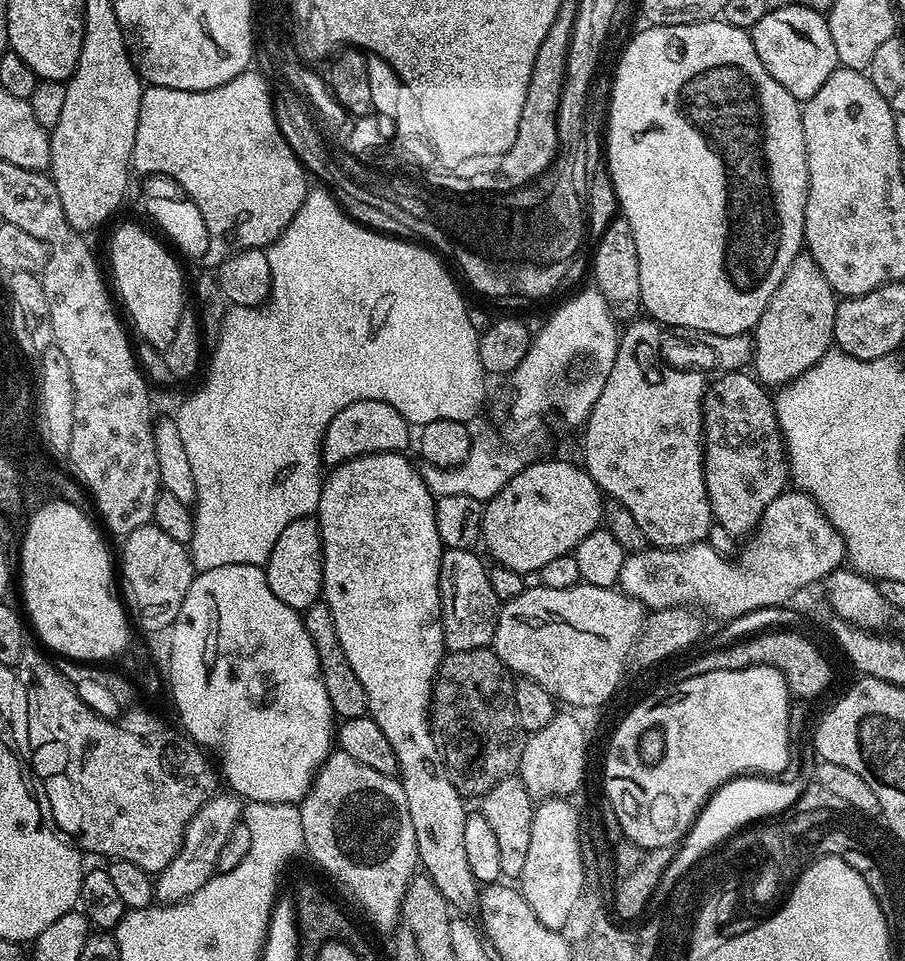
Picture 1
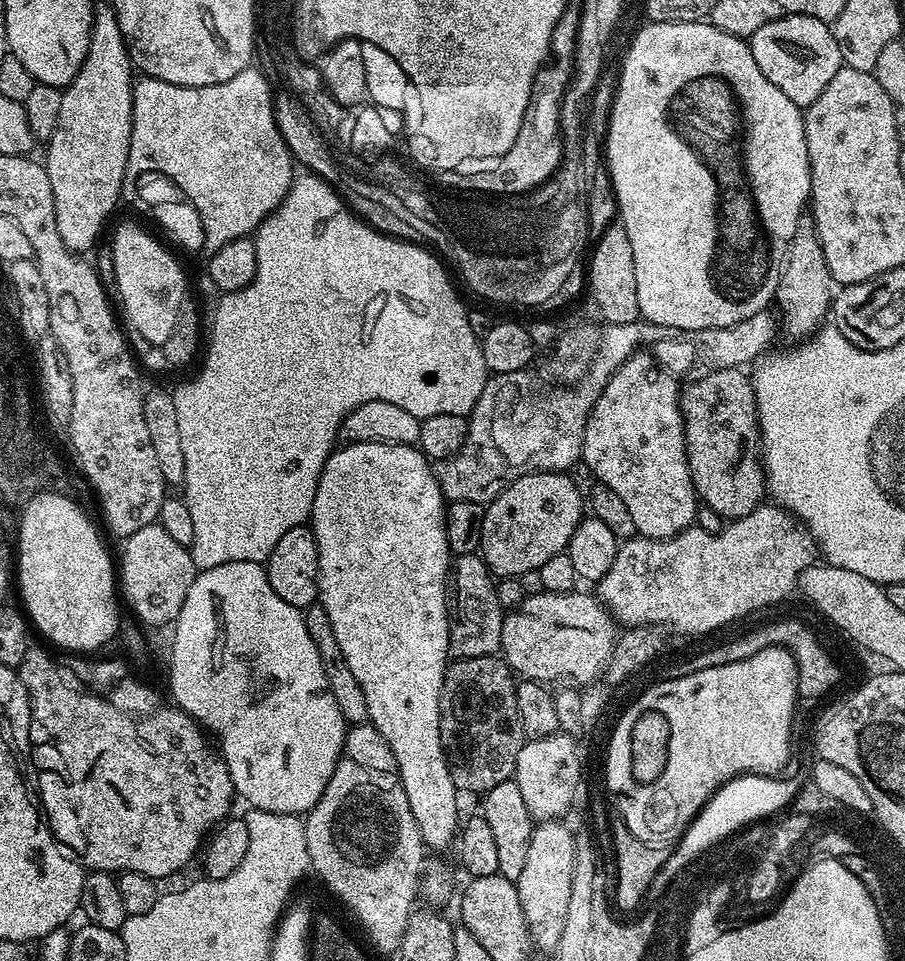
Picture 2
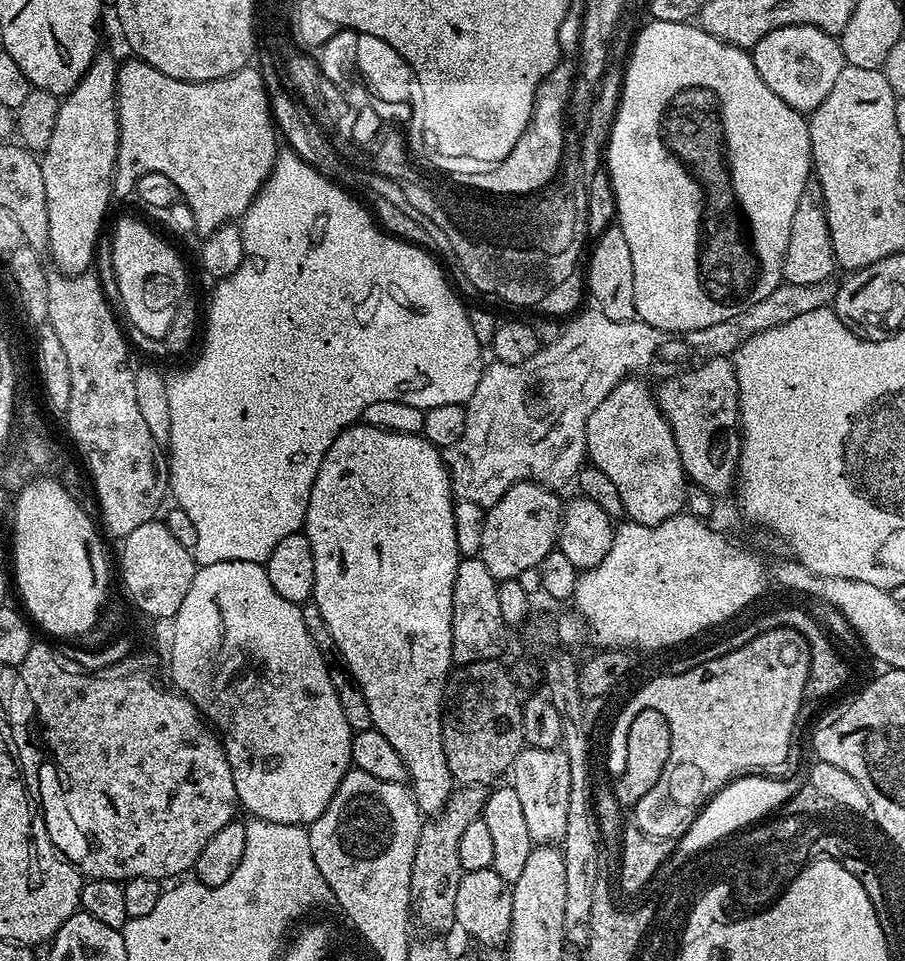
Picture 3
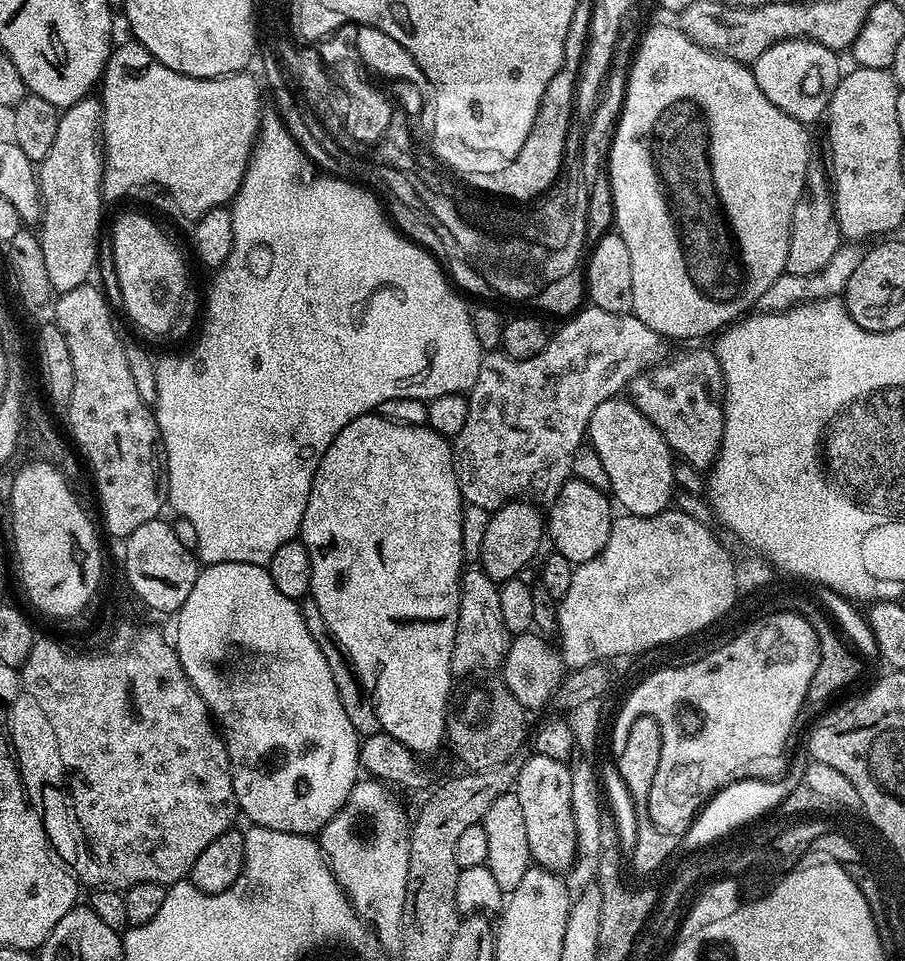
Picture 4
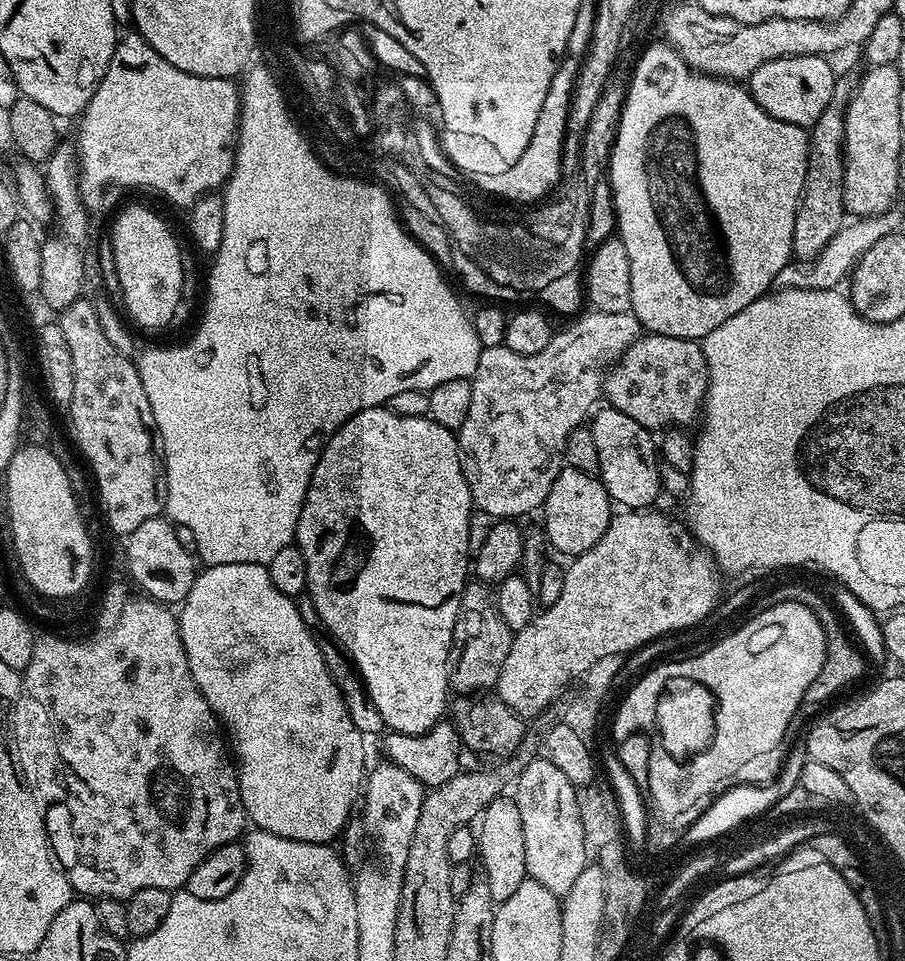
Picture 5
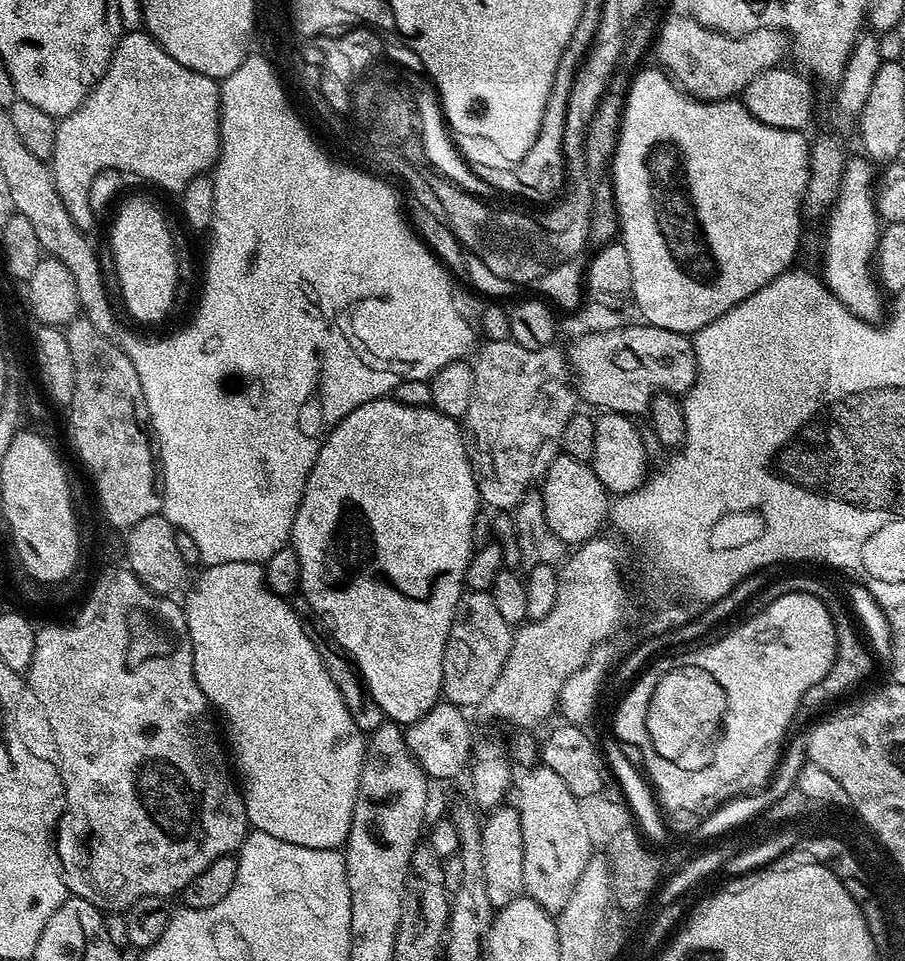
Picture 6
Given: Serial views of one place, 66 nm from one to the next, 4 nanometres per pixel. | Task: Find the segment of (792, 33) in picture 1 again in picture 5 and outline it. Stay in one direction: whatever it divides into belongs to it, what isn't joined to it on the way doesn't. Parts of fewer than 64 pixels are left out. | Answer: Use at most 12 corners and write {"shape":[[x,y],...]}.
{"shape":[[823,56],[774,58],[746,87],[770,118],[807,130],[838,72]]}

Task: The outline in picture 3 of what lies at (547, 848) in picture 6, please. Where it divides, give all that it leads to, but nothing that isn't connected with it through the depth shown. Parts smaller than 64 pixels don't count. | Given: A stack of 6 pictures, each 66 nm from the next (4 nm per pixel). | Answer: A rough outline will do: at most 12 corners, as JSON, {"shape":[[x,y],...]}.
{"shape":[[521,748],[510,787],[536,846],[566,834],[570,762]]}

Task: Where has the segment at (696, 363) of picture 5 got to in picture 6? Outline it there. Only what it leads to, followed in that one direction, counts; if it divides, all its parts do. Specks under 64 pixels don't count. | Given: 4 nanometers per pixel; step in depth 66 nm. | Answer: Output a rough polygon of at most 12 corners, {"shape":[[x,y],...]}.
{"shape":[[637,322],[566,348],[579,399],[643,417],[687,394],[685,333]]}

